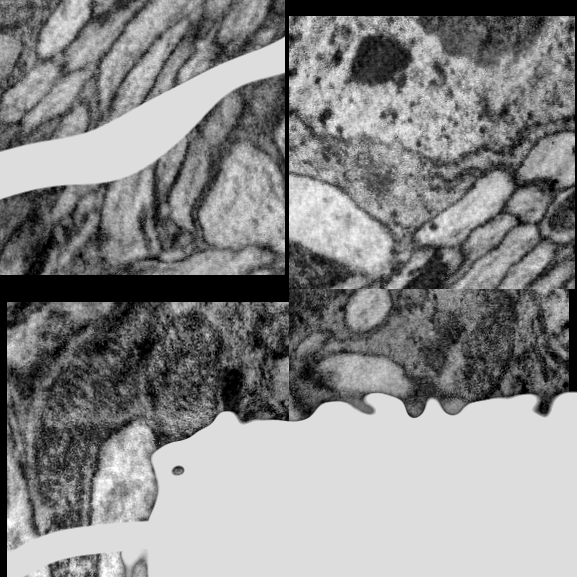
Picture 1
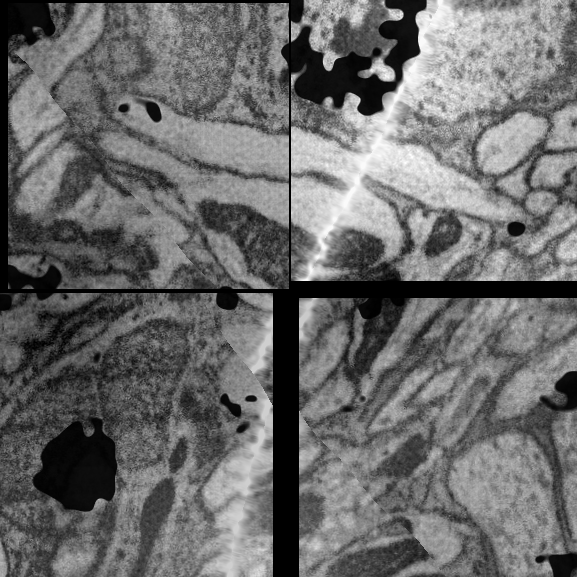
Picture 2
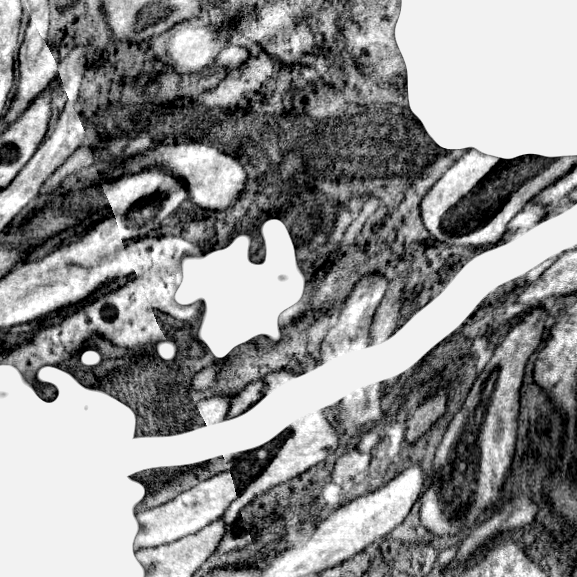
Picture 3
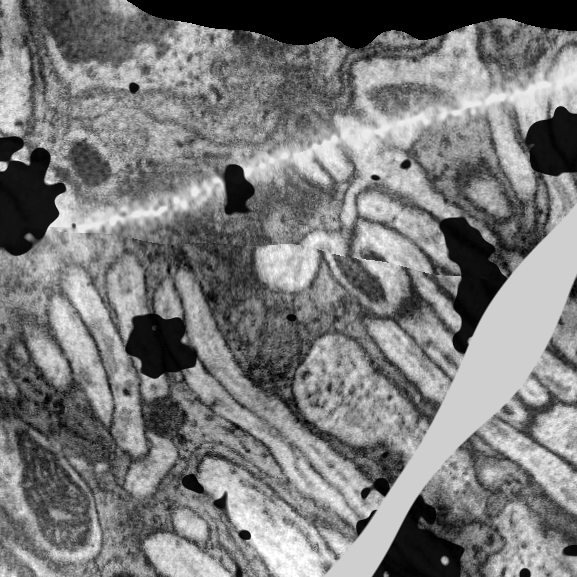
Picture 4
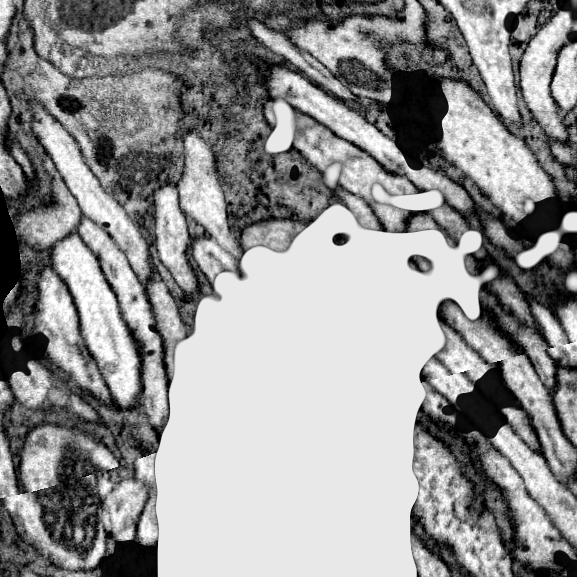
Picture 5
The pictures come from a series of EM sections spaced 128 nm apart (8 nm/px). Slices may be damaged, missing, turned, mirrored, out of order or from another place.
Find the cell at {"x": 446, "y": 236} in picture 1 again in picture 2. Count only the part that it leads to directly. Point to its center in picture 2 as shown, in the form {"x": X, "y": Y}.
{"x": 504, "y": 145}

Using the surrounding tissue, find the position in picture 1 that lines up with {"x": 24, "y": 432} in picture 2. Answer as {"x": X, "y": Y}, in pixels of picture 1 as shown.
{"x": 62, "y": 437}

